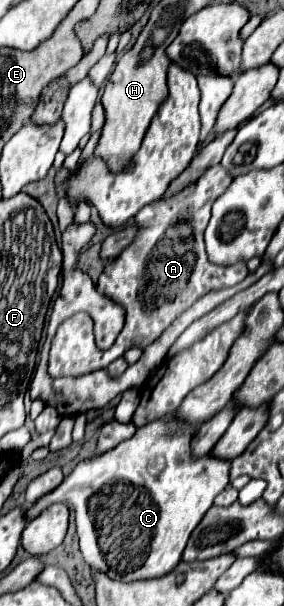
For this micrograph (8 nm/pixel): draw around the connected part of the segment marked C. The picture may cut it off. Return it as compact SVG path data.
M176 412L166 414L162 420L154 420L138 428L136 434L130 440L118 444L118 448L80 462L54 492L32 504L26 516L32 520L54 502L72 504L76 508L80 552L88 566L98 568L100 572L106 572L106 576L112 576L112 580L122 582L164 576L178 566L192 530L208 512L214 498L230 482L230 462L218 460L210 454L206 458L202 456L198 460L192 460L190 442L196 434L198 428L180 420Z

